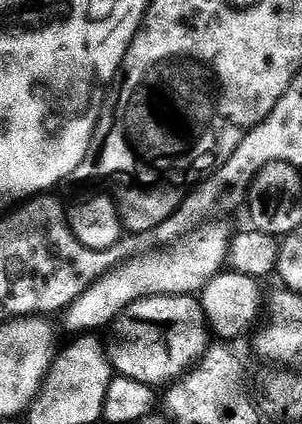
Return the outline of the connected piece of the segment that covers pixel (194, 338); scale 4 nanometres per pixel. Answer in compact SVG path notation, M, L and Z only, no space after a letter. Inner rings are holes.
M194 295L189 296L145 296L135 300L120 312L109 325L111 341L105 344L105 351L112 369L120 376L128 376L142 384L166 385L183 375L198 361L209 347L209 325L203 315L202 303Z

